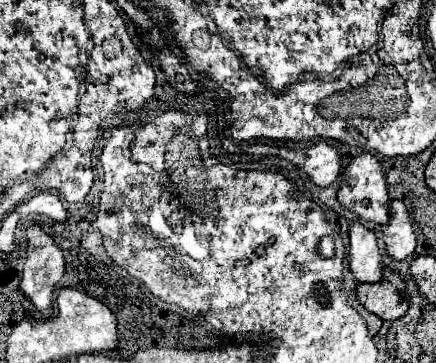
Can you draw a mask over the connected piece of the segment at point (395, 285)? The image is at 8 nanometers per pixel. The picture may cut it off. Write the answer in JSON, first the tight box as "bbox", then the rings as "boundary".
{"bbox":[355,267,407,321],"boundary":[[[385,267],[383,279],[377,283],[357,283],[355,287],[357,301],[383,321],[395,321],[405,315],[407,299],[405,299],[405,281],[399,273]]]}

